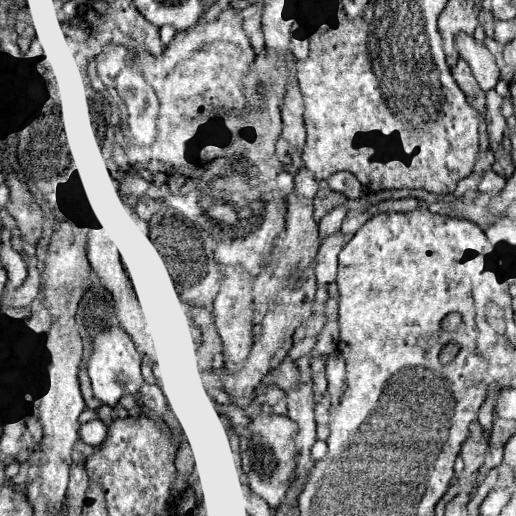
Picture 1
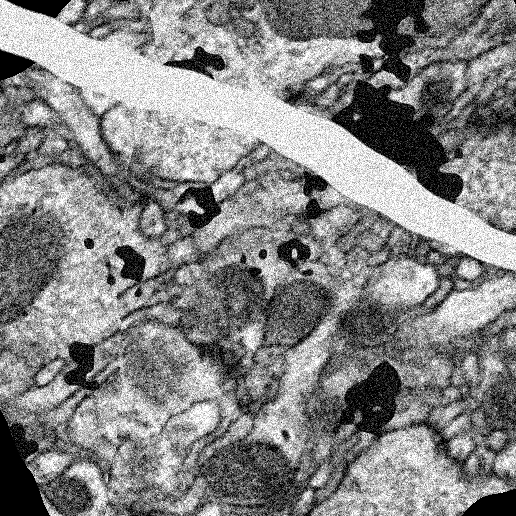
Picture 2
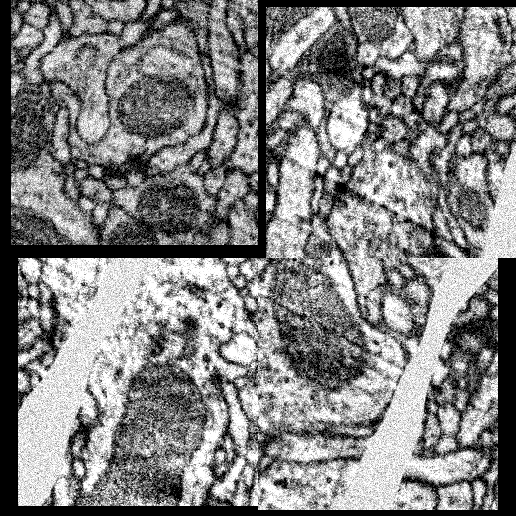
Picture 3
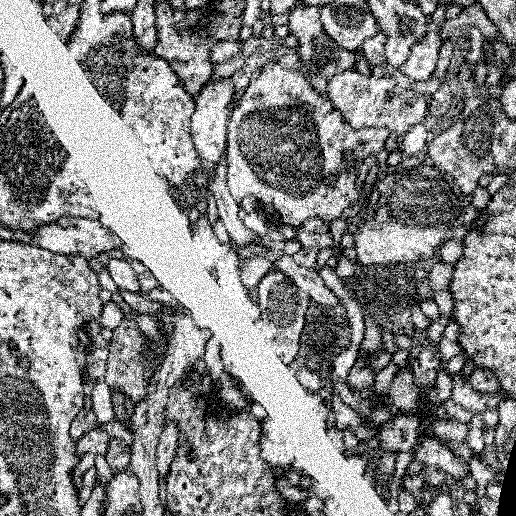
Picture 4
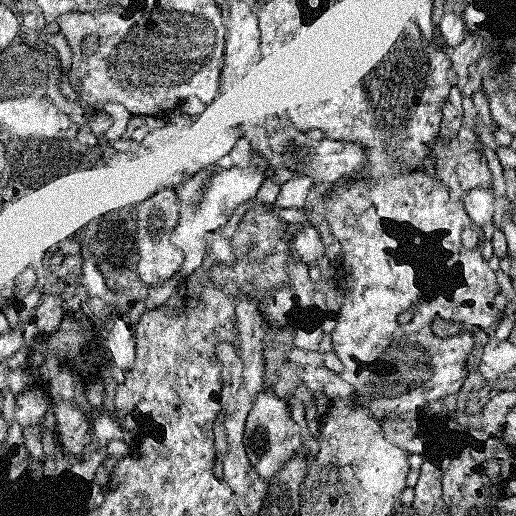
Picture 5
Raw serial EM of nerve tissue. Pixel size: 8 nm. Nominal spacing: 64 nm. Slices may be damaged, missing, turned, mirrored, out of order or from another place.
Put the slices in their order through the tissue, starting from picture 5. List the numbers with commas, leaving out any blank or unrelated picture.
5, 4, 3, 2, 1

